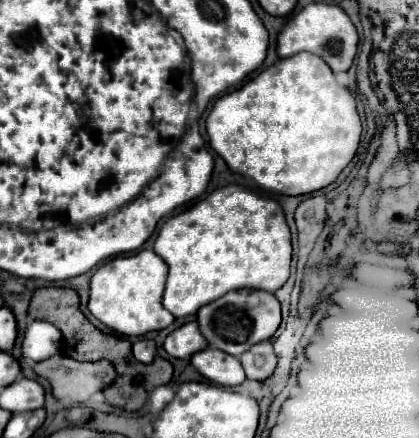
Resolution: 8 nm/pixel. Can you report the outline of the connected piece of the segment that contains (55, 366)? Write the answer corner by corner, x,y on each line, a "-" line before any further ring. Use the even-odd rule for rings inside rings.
62,355
36,363
34,371
50,381
56,399
70,399
72,403
84,403
116,379
116,371
108,361
80,363

